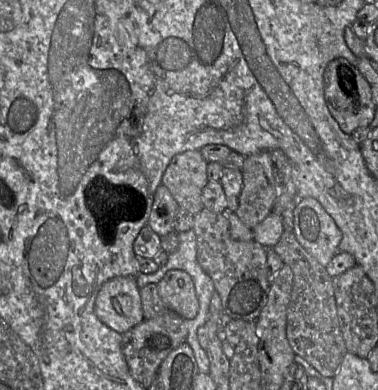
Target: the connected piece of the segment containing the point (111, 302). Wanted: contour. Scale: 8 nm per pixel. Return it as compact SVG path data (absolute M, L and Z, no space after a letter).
M114 277L97 293L94 313L112 330L123 334L144 320L136 277Z

